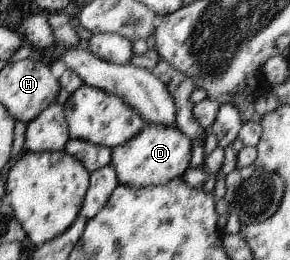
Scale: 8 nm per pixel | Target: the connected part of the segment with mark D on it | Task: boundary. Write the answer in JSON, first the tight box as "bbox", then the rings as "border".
{"bbox":[111,123,207,189],"border":[[[153,123],[145,126],[124,142],[124,145],[112,148],[111,166],[116,172],[118,181],[122,185],[139,187],[166,185],[169,181],[182,178],[182,181],[192,187],[200,189],[206,183],[207,171],[205,168],[190,168],[192,155],[191,139],[188,139],[177,127],[164,127]]]}

